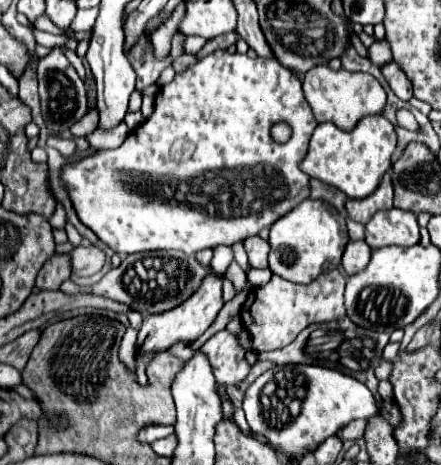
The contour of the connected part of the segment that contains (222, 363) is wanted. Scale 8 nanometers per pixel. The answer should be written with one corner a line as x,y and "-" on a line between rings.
226,329
212,335
202,345
202,351
208,355
212,373
218,383
226,383
226,385
240,383
250,371
250,365
244,359
246,351
238,343
238,339

